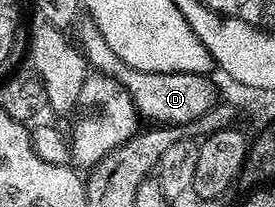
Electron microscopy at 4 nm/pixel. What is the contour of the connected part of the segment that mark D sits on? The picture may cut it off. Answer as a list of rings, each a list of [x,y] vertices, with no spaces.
[[[90,18],[76,19],[73,25],[74,31],[79,31],[78,47],[88,65],[96,73],[110,78],[131,95],[131,101],[135,103],[135,110],[144,121],[154,122],[159,126],[180,126],[179,124],[191,124],[194,120],[201,121],[217,103],[217,89],[206,75],[198,76],[192,72],[142,72],[133,70],[101,38],[101,34],[95,29],[95,23]]]

